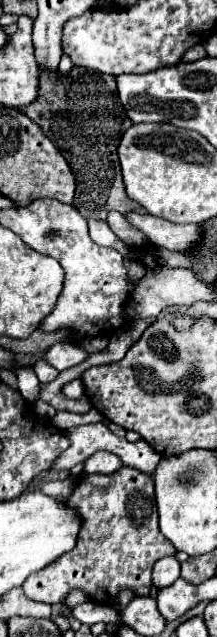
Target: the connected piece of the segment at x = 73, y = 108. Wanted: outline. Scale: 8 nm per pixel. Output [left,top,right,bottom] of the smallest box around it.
[20,67,140,219]

